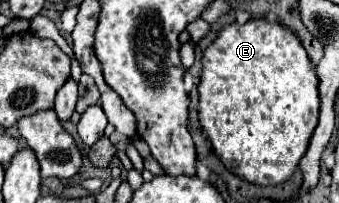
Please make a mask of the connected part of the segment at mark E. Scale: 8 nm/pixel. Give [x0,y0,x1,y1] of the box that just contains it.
[198,19,320,185]

